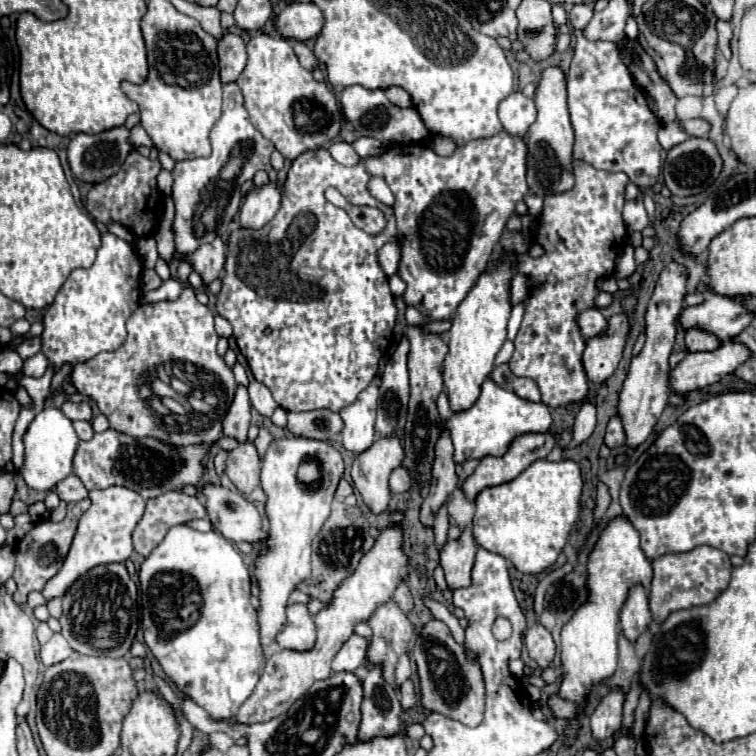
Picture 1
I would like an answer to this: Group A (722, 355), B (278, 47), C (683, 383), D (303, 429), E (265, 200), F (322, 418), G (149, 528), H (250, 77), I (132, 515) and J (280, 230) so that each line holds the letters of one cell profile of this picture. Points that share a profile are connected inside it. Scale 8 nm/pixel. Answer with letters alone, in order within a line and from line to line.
A C
B H
D F
E
G
I
J

